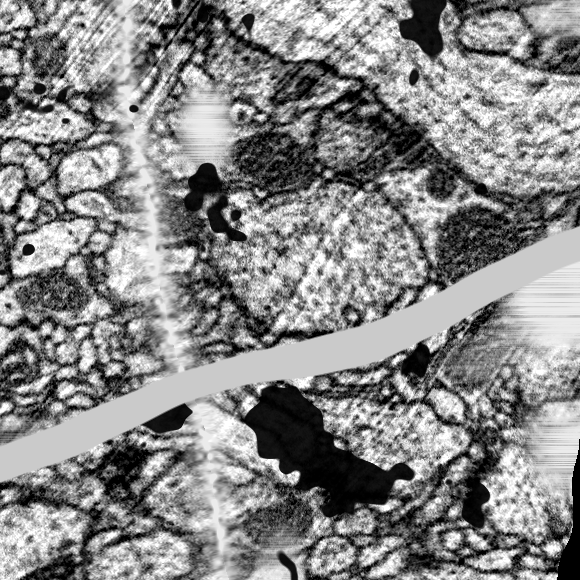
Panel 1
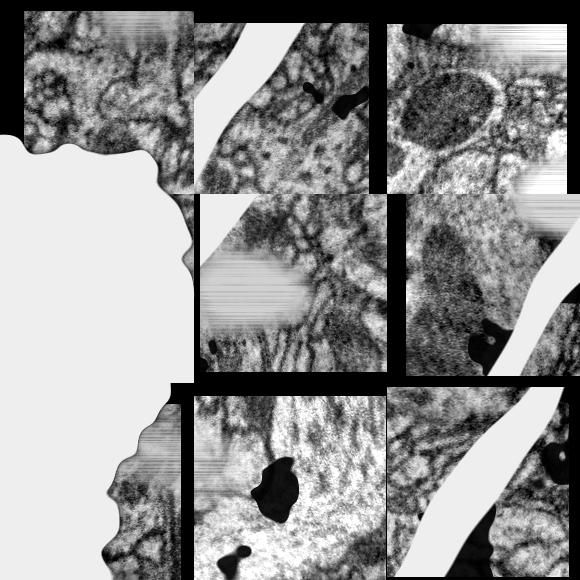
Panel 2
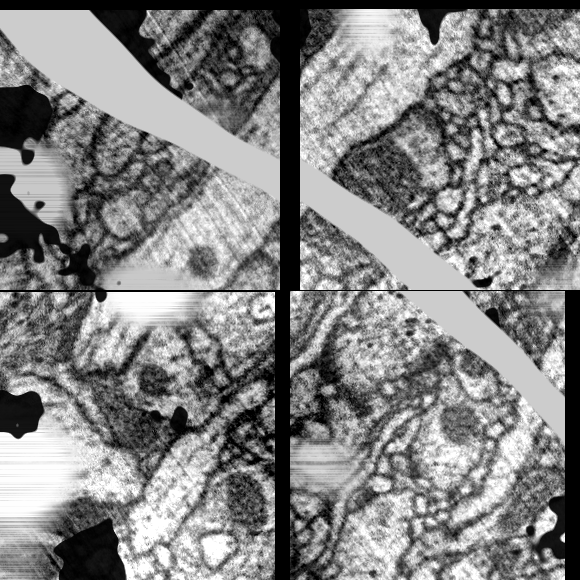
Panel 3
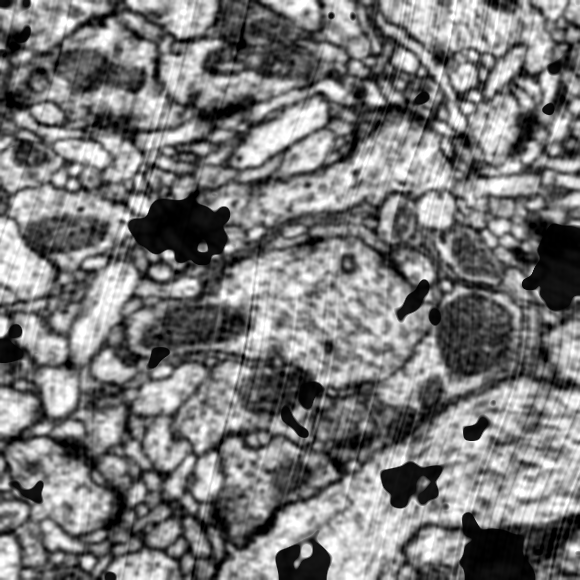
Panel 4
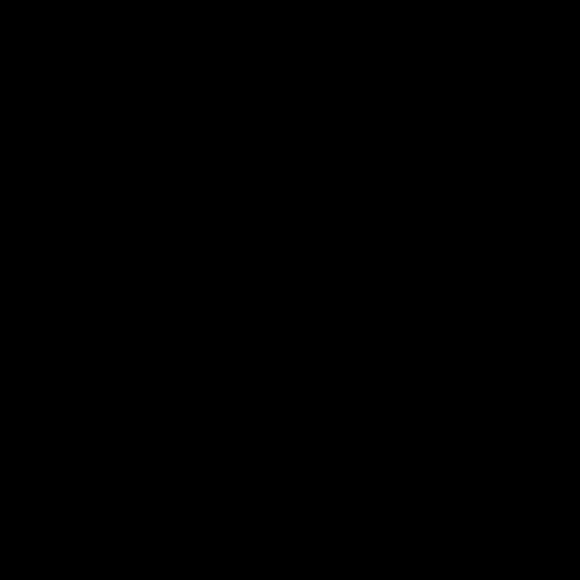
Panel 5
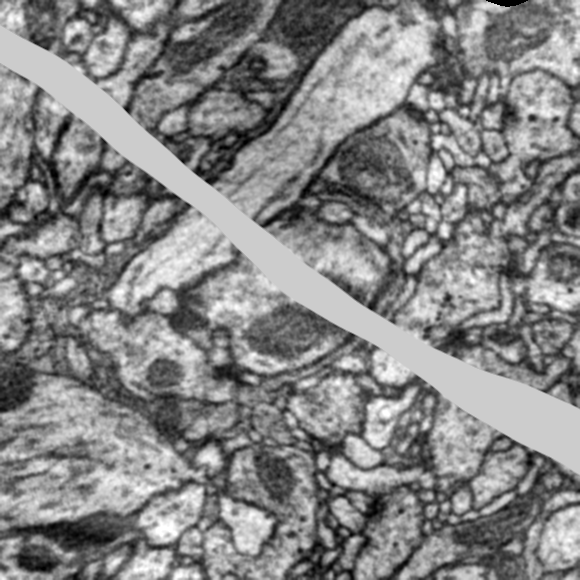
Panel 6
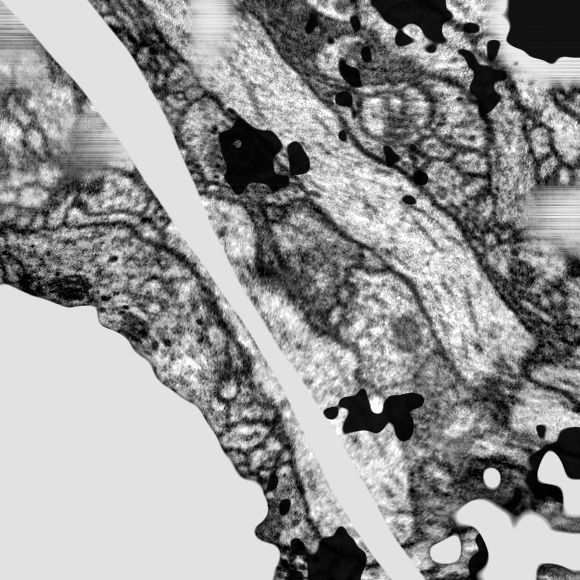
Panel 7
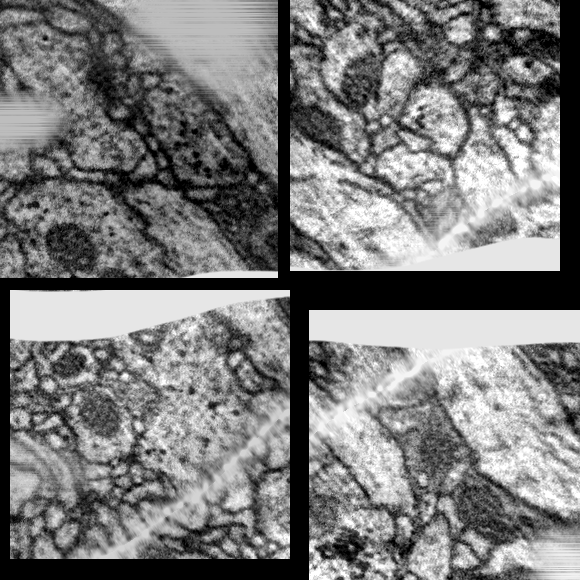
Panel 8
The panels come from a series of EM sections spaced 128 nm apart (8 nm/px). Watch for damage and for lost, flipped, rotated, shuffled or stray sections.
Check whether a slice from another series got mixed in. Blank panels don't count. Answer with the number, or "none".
none

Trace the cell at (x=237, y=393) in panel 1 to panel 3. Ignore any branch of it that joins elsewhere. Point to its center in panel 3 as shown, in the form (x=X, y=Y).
(x=196, y=94)

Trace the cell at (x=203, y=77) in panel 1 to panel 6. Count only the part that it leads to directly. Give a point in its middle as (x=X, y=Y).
(x=355, y=448)

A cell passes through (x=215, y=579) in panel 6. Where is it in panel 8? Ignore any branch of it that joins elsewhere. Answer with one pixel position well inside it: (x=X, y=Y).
(x=335, y=545)

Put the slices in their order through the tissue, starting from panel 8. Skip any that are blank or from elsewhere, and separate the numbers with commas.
8, 7, 3, 6, 2, 4, 1

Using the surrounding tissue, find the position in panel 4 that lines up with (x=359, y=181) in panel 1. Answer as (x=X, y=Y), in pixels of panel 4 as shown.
(x=365, y=389)

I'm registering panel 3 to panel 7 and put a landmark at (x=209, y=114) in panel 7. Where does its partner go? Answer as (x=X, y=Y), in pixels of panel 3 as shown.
(x=412, y=126)

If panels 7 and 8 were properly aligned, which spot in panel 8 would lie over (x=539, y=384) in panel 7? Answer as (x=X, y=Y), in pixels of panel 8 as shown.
(x=542, y=424)

